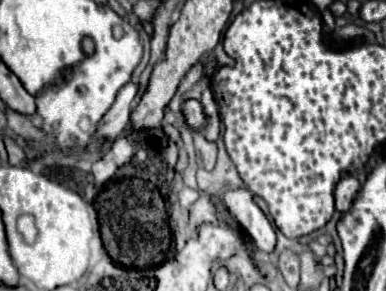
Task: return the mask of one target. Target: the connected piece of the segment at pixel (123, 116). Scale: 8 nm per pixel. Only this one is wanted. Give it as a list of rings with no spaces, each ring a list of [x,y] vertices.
[[[128,82],[116,96],[116,102],[112,108],[106,112],[106,116],[100,122],[100,128],[96,132],[98,138],[118,138],[118,134],[126,128],[130,122],[130,110],[132,110],[132,100],[138,94],[138,82]]]

